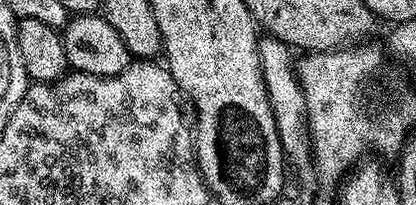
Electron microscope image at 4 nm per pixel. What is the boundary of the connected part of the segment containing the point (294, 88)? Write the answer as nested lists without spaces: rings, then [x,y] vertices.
[[[264,35],[259,38],[260,66],[266,83],[266,95],[270,107],[274,111],[274,123],[278,127],[278,139],[282,143],[284,159],[289,170],[296,172],[296,177],[302,184],[313,184],[314,166],[312,163],[312,137],[308,133],[308,112],[306,99],[296,75],[296,65],[293,50],[286,42],[278,38]]]

